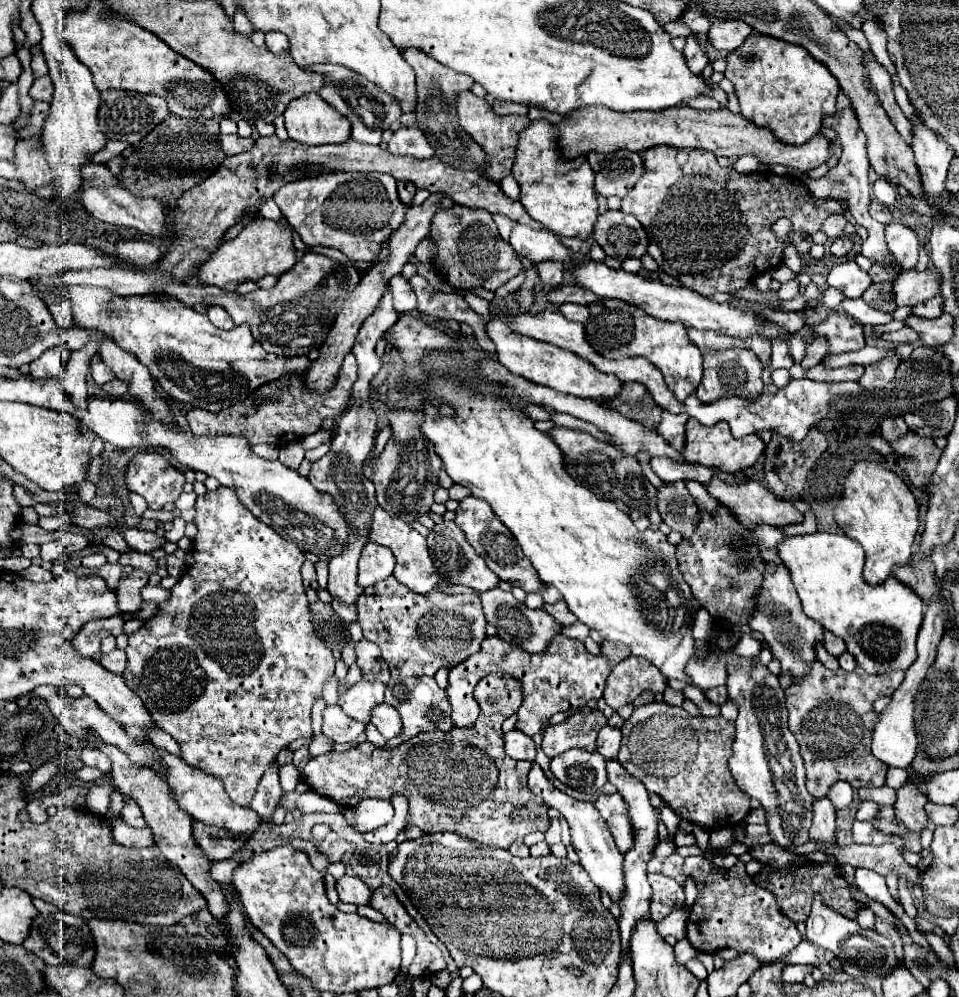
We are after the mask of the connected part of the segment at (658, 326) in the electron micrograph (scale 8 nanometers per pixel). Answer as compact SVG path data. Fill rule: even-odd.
M601 299L589 305L589 319L585 323L585 333L587 341L605 359L645 357L647 361L651 361L663 373L667 387L681 403L695 393L701 381L703 357L699 349L691 345L685 325L655 321L655 317L647 317L641 309L635 309L635 305L627 305L619 299Z

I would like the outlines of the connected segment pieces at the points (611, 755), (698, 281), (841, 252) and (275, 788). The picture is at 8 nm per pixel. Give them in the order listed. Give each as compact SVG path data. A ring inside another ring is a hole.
M605 725L599 731L599 737L595 741L595 753L603 755L605 759L617 759L619 753L619 743L621 743L621 731L615 727Z
M651 147L643 153L645 175L637 181L631 193L621 201L621 211L639 219L647 229L649 247L647 253L657 265L675 277L683 287L695 289L705 297L715 293L735 295L739 289L751 285L755 277L771 271L783 263L783 251L791 245L791 235L779 239L771 235L771 225L787 217L791 221L791 233L813 235L821 229L823 221L833 213L845 213L845 207L837 201L819 201L805 187L805 183L791 175L775 175L771 171L735 173L717 163L715 155L707 149L675 149L675 147Z
M841 235L841 237L837 237L833 241L833 245L829 247L829 251L831 251L833 257L845 257L851 251L851 247L853 247L853 243L847 239L847 235Z
M271 763L267 767L267 771L263 773L257 793L251 801L251 809L257 811L261 817L267 817L267 823L271 823L271 815L275 811L275 805L279 803L279 797L283 793L281 783L279 783L279 775L277 775L277 763Z

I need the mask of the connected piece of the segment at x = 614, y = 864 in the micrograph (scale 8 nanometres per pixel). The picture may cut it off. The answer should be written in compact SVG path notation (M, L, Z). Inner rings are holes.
M533 763L533 769L529 773L529 789L531 793L543 797L543 801L557 809L569 823L571 827L571 843L579 855L579 861L581 865L585 867L585 871L591 875L591 881L601 889L605 891L613 903L619 903L623 899L623 893L625 893L625 883L623 883L623 853L617 849L605 821L601 819L599 811L595 809L593 803L589 801L579 801L579 799L573 799L565 793L561 793L559 789L555 789L549 779L543 775L541 767L537 763Z

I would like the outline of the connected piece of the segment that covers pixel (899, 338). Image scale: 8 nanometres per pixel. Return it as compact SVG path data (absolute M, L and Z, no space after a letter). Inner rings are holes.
M907 327L905 329L899 329L895 333L885 333L885 335L881 335L881 339L887 341L887 343L893 343L893 345L899 345L899 343L915 343L917 341L917 337Z

